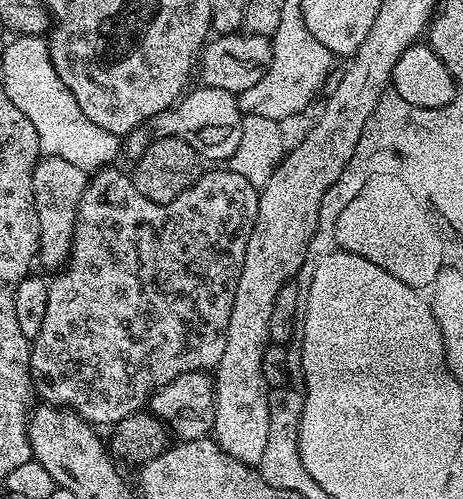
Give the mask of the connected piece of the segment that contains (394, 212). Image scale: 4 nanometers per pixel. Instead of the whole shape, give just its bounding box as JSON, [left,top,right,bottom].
[336,175,441,285]

